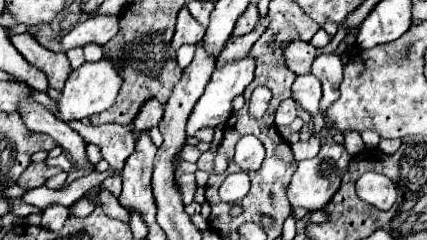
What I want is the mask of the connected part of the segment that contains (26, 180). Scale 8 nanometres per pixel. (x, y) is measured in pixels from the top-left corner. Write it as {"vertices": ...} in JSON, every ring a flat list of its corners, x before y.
{"vertices":[[40,162,40,164,28,164,28,168,22,172,22,176,18,178,18,186,20,188,24,188,24,190,30,190,30,188,38,188,38,186,44,186,44,182,50,178,50,176,54,176,54,174,58,174,58,172,62,172,62,168,58,166,58,168,48,168,44,162]]}

